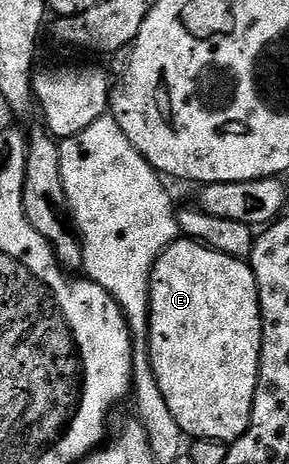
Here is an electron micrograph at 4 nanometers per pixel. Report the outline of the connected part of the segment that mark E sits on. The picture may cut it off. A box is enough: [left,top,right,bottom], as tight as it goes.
[149,237,261,444]

